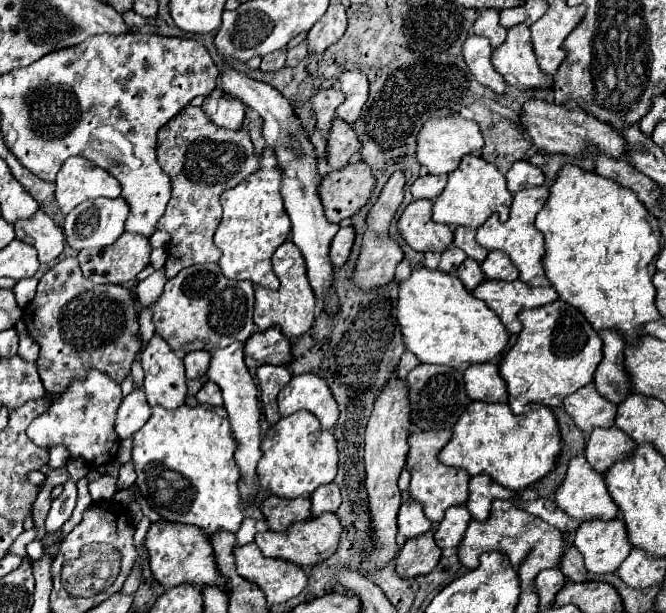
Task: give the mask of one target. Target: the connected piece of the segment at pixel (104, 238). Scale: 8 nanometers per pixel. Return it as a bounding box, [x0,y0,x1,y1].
[63,198,129,250]

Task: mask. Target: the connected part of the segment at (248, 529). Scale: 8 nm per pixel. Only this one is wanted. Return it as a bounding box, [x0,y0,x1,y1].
[235,518,257,546]

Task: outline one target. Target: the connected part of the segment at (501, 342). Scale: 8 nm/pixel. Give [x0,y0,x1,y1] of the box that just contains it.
[397,266,507,368]

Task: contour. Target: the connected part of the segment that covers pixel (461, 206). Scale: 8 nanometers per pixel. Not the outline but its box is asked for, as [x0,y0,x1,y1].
[433,156,513,263]

